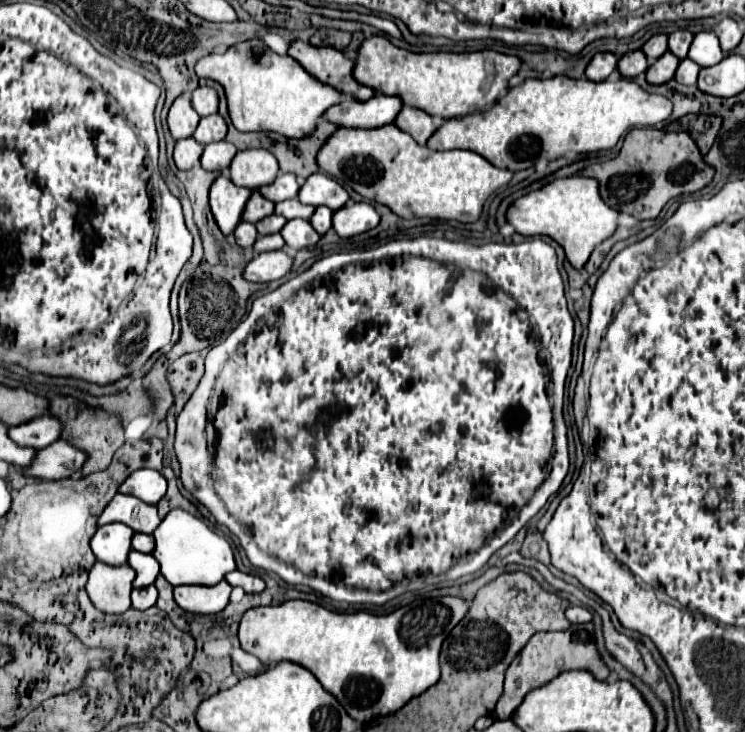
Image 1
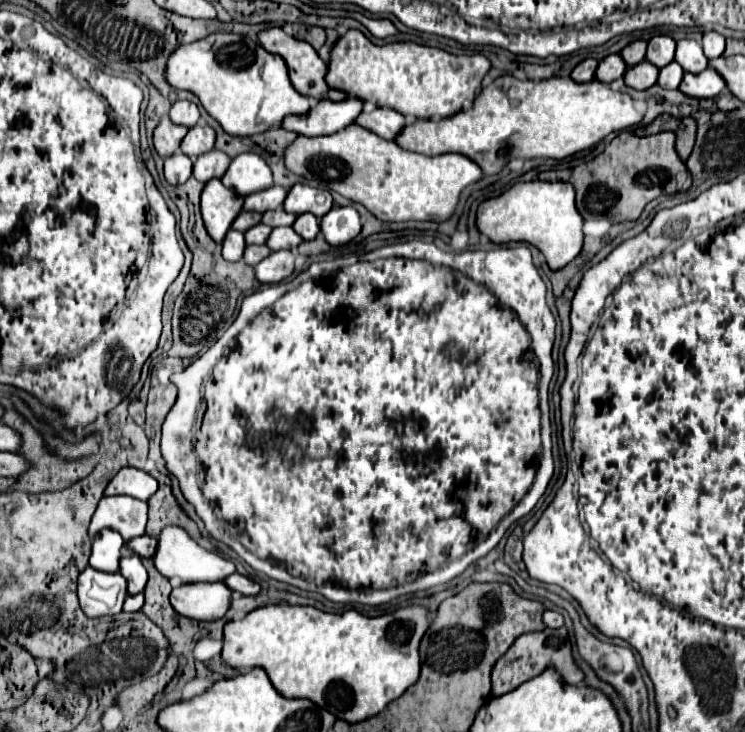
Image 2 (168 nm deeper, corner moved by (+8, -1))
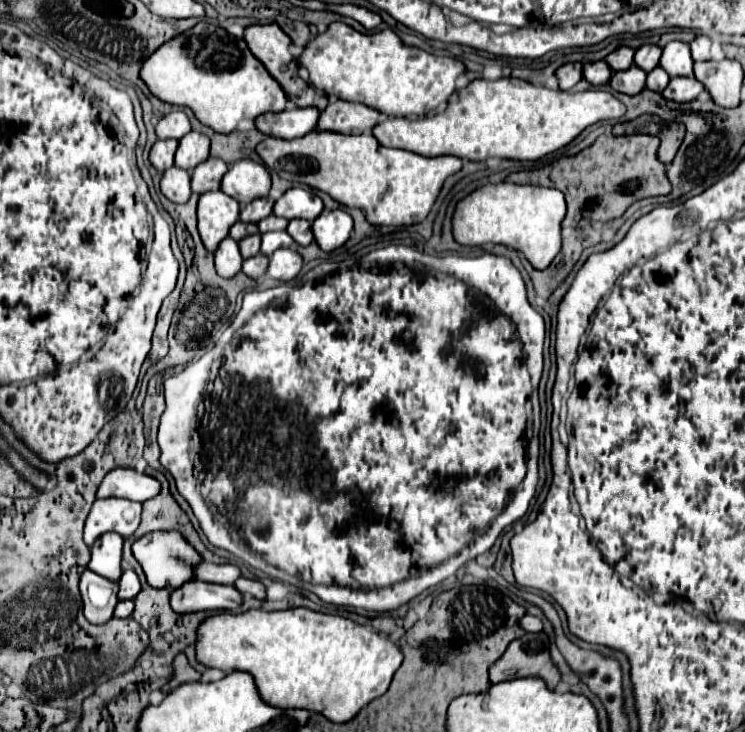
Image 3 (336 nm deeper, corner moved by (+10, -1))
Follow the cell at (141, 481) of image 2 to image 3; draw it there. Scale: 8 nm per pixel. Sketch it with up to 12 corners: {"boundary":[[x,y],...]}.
{"boundary":[[115,468],[103,478],[97,498],[145,502],[161,484],[133,468]]}

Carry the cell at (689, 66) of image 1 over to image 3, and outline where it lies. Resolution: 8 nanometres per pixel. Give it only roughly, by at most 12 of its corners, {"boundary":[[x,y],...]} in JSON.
{"boundary":[[659,66],[647,74],[647,88],[663,92],[669,74]]}

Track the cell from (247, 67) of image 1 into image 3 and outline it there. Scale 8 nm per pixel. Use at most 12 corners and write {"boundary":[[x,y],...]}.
{"boundary":[[207,20],[141,78],[221,134],[289,102],[247,42]]}

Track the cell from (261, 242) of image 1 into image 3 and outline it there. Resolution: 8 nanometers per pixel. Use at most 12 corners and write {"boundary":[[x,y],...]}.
{"boundary":[[265,254],[243,260],[243,272],[251,278],[265,274]]}

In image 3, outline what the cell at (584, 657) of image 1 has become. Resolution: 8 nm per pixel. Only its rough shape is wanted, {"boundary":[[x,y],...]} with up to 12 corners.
{"boundary":[[545,632],[509,644],[491,682],[539,676],[551,690],[561,672]]}

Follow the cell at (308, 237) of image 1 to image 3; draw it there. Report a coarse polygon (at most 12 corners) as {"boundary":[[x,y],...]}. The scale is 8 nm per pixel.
{"boundary":[[285,230],[267,232],[261,252],[271,256],[279,248],[293,248],[295,240]]}

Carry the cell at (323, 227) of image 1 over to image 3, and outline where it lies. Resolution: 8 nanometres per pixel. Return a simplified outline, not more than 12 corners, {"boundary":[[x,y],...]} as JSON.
{"boundary":[[291,220],[287,232],[299,246],[313,240],[311,222]]}

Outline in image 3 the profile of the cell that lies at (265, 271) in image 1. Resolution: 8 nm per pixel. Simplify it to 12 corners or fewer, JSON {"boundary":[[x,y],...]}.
{"boundary":[[291,248],[269,256],[267,276],[289,282],[299,274],[303,258]]}

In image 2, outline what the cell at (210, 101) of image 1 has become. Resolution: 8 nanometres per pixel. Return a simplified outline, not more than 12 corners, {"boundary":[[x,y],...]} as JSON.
{"boundary":[[187,100],[171,106],[169,118],[193,128],[199,120],[197,104]]}

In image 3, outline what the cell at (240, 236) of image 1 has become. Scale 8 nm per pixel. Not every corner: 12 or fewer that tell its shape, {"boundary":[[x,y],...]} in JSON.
{"boundary":[[227,236],[215,250],[215,268],[223,278],[241,270],[237,242]]}

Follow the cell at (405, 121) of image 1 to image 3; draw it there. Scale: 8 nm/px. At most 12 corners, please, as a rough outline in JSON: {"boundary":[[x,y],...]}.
{"boundary":[[333,100],[317,130],[367,134],[381,114],[365,104]]}

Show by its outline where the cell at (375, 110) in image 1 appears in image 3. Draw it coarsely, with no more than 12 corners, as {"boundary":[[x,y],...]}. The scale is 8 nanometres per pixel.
{"boundary":[[317,108],[261,114],[263,134],[283,140],[317,130]]}

